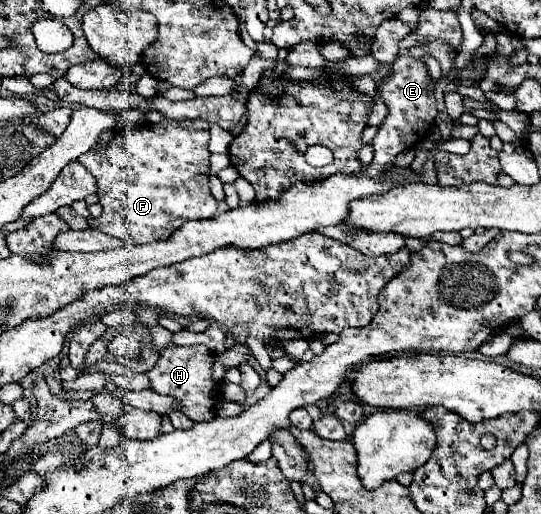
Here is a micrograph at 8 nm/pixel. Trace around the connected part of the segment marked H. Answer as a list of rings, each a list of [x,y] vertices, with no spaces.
[[[169,344],[165,350],[159,352],[159,360],[147,372],[147,376],[151,380],[151,388],[157,394],[175,398],[185,416],[189,416],[193,422],[203,422],[215,416],[215,406],[219,402],[219,382],[215,382],[211,374],[213,364],[215,364],[215,354],[201,344],[195,346]]]

